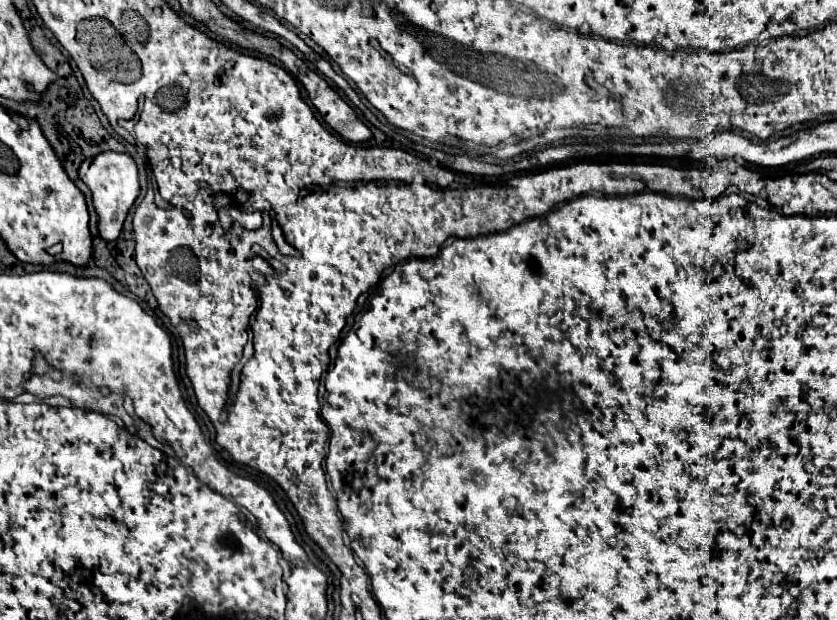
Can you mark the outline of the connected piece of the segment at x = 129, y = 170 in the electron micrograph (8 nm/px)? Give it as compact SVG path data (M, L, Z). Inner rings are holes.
M100 152L94 158L88 158L80 164L78 168L80 180L90 188L92 192L92 204L98 214L98 232L106 242L112 242L118 238L122 232L124 218L134 204L134 200L140 194L140 184L138 184L138 168L128 154L120 152Z

